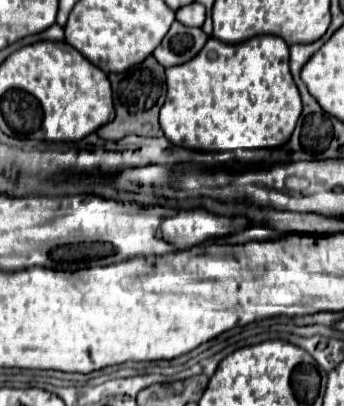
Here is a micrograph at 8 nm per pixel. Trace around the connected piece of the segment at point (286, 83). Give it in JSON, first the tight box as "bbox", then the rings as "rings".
{"bbox":[159,34,302,152],"rings":[[[260,34],[238,44],[210,38],[186,64],[166,68],[166,102],[159,112],[164,136],[184,148],[226,152],[238,148],[276,148],[288,142],[302,112],[302,100],[288,68],[288,44],[274,34]]]}

